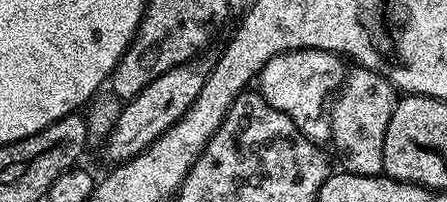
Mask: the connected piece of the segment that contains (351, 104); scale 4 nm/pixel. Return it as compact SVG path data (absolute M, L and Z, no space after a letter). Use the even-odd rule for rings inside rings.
M353 68L347 74L330 107L332 135L330 145L336 148L339 168L346 173L378 177L384 173L384 140L390 115L398 100L397 90L383 73L374 69Z

